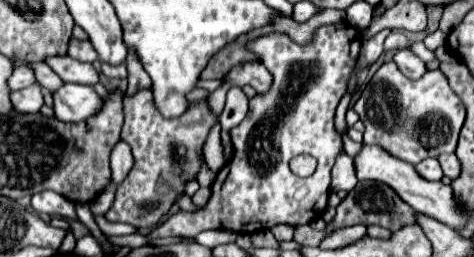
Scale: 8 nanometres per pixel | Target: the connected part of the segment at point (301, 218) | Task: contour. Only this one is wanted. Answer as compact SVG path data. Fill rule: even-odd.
M348 22L322 26L316 32L314 40L306 46L292 42L284 34L262 36L260 40L254 40L252 44L248 44L248 48L252 48L260 56L260 62L274 76L272 90L264 96L260 94L254 96L250 100L248 116L236 128L232 128L230 136L234 144L234 156L218 172L212 184L212 196L208 204L196 212L184 212L184 210L176 212L166 222L156 226L148 238L152 240L152 238L168 238L168 236L184 236L184 234L198 236L204 230L218 230L218 228L252 234L252 232L264 230L266 224L268 228L274 228L278 224L288 224L296 228L296 226L312 222L314 218L320 218L328 206L330 170L334 166L338 152L342 150L342 138L334 130L334 112L336 112L340 98L346 92L346 84L356 64L360 44L362 44L360 32ZM298 154L312 154L318 160L318 168L312 176L300 178L290 170L290 160Z

